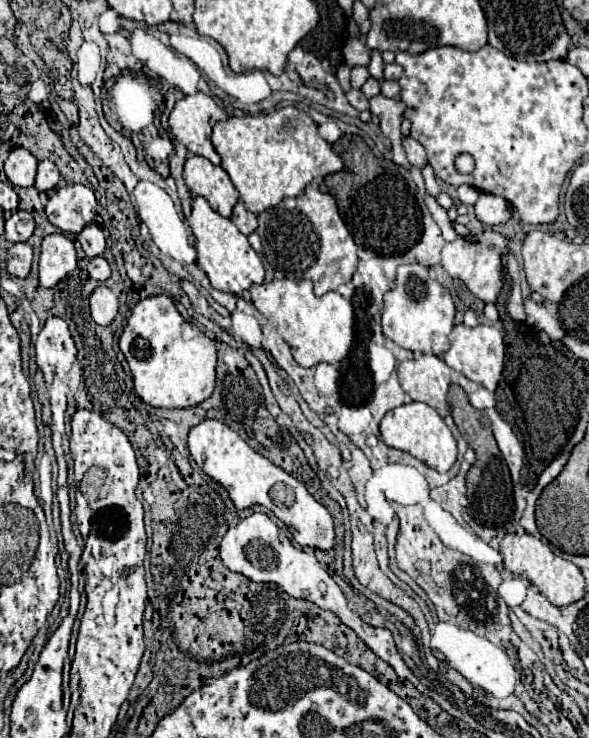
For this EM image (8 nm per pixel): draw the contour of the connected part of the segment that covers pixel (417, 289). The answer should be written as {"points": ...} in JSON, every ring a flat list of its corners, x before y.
{"points":[[406,264,398,268,396,288,384,296,382,312,382,330,398,346,442,356,448,350,448,336,454,328,454,300,450,292,430,278,430,270,418,264]]}

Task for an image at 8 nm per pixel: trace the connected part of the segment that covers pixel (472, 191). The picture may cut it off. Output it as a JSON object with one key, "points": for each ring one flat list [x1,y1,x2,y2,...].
{"points":[[462,184,462,186,458,188,458,198,460,198,460,202,466,204,466,206,472,206,472,204,478,200,478,196,480,196,480,192,478,192,476,188,472,188,472,186]]}

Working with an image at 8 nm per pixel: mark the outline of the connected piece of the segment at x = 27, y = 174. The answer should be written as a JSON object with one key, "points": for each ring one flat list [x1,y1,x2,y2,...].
{"points":[[14,148,8,156,8,160,4,162,4,170,6,170,8,180,14,186,28,188,34,184,36,164,38,164,38,160,26,148]]}

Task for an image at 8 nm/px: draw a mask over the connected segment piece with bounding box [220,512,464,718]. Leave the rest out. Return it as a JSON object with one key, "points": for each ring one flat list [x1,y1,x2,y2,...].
{"points":[[254,512,252,516,240,520,240,524,228,528,228,532,224,534,222,542,220,542,220,558,224,562,226,568,230,568,232,572,240,572,244,574,246,578,250,578,252,582,272,582,272,584,278,584,288,596,292,598,304,598,304,600,310,600,312,604,324,608,324,610,330,610,334,612,348,628,352,628,358,638,378,656,382,658,384,662,388,662,398,678,406,678,414,684,414,688,418,688,422,694,428,694,434,702,438,702,448,714,456,716,456,718,464,718,462,712,456,712,446,698,442,698,440,694,428,690,424,684,420,684,420,680,410,672,410,668,404,664,404,660,400,658,396,646,394,646,394,640,392,640,392,632,386,630,386,628,374,628,374,626,368,626,364,624,346,604,346,598,342,594,342,590,338,588,338,584,328,576,328,572,320,566,320,562,316,560,314,554,302,550,302,548,296,548,292,546,292,542,288,540,288,536,262,512]]}

